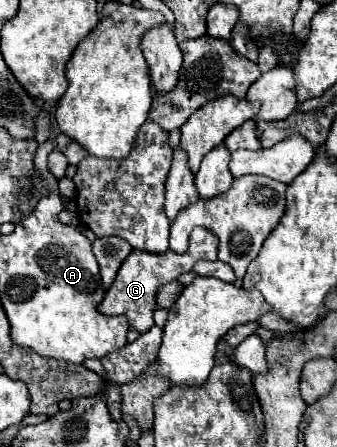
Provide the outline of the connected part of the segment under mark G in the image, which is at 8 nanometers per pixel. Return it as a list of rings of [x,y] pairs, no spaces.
[[[198,227],[198,229],[192,231],[190,239],[192,239],[192,249],[186,251],[184,255],[176,255],[172,251],[166,251],[166,253],[160,253],[160,255],[152,255],[152,253],[146,253],[146,251],[132,251],[126,257],[126,263],[122,263],[112,287],[106,291],[106,297],[104,297],[102,305],[98,307],[98,311],[104,313],[104,315],[124,315],[124,317],[128,317],[130,329],[134,329],[138,333],[146,333],[154,325],[152,315],[156,311],[158,289],[162,285],[178,279],[182,273],[192,271],[196,261],[216,259],[218,239],[214,239],[214,235],[210,235],[210,231]]]

